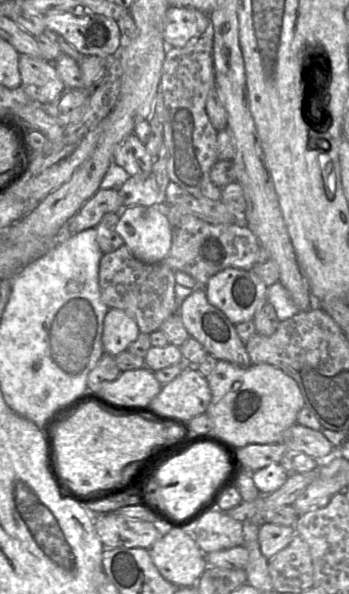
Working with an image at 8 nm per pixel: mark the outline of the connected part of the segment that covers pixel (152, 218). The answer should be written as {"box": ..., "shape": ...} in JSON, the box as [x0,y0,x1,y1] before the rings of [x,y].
{"box":[116,206,171,264],"shape":[[[161,206],[123,208],[116,231],[131,254],[146,264],[161,263],[171,249],[171,227]]]}

